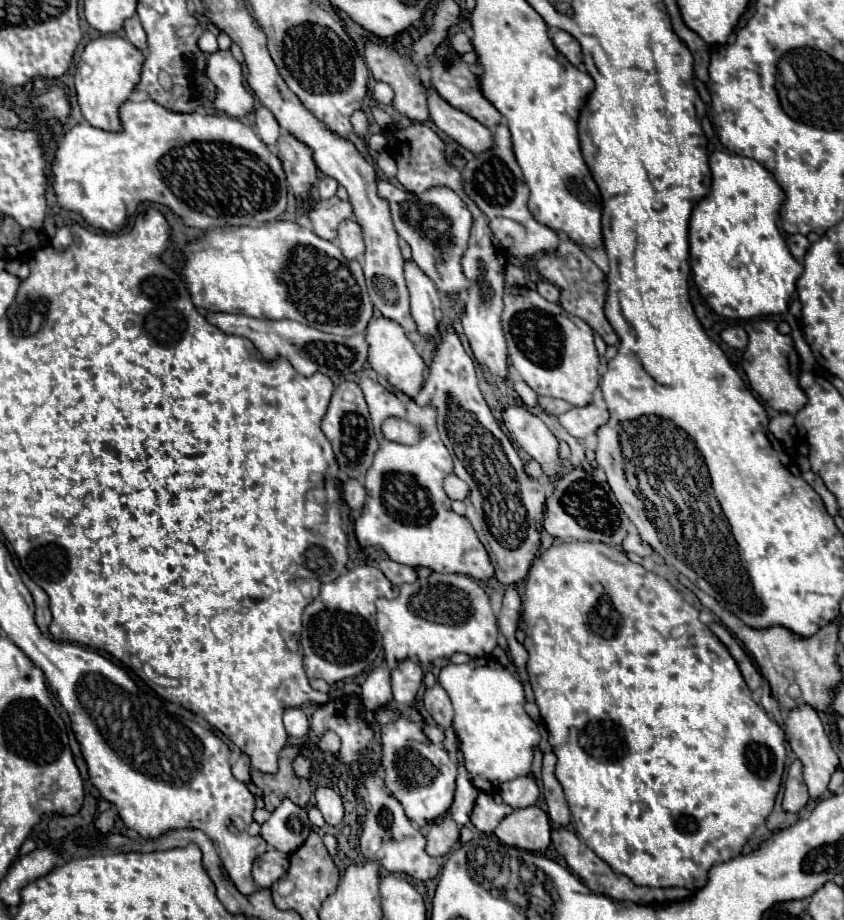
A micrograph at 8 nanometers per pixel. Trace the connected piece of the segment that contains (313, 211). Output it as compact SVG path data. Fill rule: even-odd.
M333 196L331 200L313 202L309 208L309 220L315 228L315 234L323 240L335 240L337 226L349 218L353 218L351 204L345 200L339 200L337 196Z

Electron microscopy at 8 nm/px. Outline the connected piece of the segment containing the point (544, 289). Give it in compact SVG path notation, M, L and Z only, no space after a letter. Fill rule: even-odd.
M543 280L543 282L539 282L539 284L537 284L537 292L539 292L539 294L545 298L545 300L559 304L559 296L561 296L561 290L559 290L555 284L551 284L551 282Z

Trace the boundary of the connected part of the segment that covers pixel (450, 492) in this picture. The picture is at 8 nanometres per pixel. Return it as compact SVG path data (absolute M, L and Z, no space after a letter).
M449 474L445 478L445 492L447 492L447 496L451 500L465 500L465 496L469 494L469 488L467 488L467 484L459 476Z

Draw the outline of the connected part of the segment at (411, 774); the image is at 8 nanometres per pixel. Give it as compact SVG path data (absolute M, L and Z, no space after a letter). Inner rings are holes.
M401 706L397 720L381 726L381 766L387 792L399 800L411 822L427 826L447 812L455 792L455 762L443 746L435 746L423 732L423 716L415 706Z

